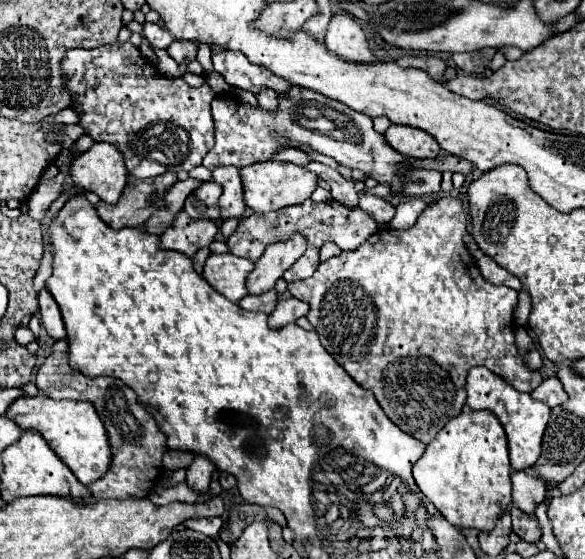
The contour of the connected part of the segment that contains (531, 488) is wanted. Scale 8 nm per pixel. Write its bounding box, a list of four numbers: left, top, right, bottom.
[511,469,547,515]

